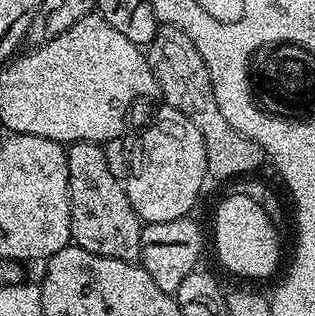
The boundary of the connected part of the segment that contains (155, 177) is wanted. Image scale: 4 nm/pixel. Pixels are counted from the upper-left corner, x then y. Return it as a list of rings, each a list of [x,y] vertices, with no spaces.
[[[163,106],[162,116],[154,123],[150,131],[150,139],[142,143],[142,148],[130,159],[130,172],[124,175],[124,186],[128,201],[132,201],[132,209],[136,209],[143,224],[159,223],[160,221],[176,221],[185,219],[190,210],[198,203],[198,194],[202,186],[208,183],[206,170],[206,146],[197,123],[191,116],[180,113],[174,107]]]

